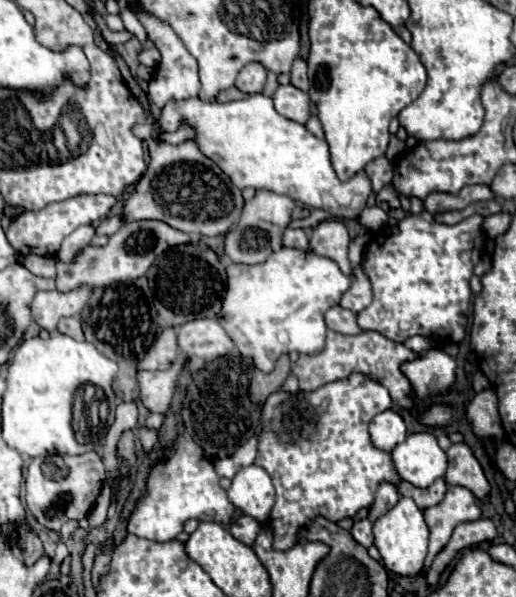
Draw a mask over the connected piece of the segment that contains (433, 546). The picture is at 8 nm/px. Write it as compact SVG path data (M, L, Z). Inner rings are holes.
M450 485L444 499L438 505L428 507L424 511L428 529L430 529L430 545L428 545L424 569L426 571L430 569L438 551L446 547L446 543L450 541L456 525L466 521L478 521L480 515L482 515L482 509L474 493L470 493L466 487Z

